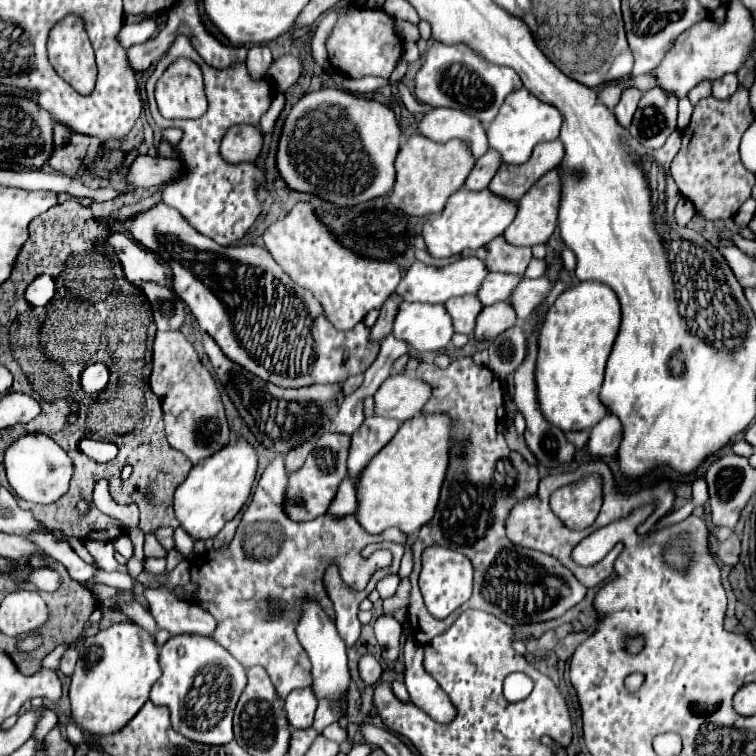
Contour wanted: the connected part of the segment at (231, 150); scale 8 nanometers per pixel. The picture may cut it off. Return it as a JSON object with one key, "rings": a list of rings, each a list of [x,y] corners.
{"rings":[[[249,124],[233,126],[223,136],[221,156],[231,164],[253,162],[261,152],[261,144],[263,144],[261,132],[255,126],[249,126]]]}

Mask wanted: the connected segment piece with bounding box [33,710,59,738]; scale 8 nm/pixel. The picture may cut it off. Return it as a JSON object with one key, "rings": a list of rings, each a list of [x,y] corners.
{"rings":[[[45,710],[45,718],[41,718],[41,722],[37,724],[37,730],[33,734],[33,738],[43,738],[47,732],[51,732],[55,726],[59,724],[59,716],[53,710]]]}

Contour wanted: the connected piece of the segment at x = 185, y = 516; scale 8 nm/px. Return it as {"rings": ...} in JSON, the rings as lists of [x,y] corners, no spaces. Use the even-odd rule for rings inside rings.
{"rings":[[[245,438],[229,442],[217,454],[201,460],[191,468],[185,482],[175,490],[175,516],[181,526],[195,538],[215,538],[221,528],[237,516],[251,494],[257,472],[257,450]]]}

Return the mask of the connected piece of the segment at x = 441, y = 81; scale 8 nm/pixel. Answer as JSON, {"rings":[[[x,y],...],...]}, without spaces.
{"rings":[[[433,42],[425,54],[425,64],[415,74],[415,98],[421,104],[429,106],[445,106],[461,110],[469,116],[479,118],[485,126],[497,116],[505,96],[513,90],[521,88],[521,80],[517,72],[505,66],[485,66],[481,58],[477,58],[467,46],[445,46]]]}

